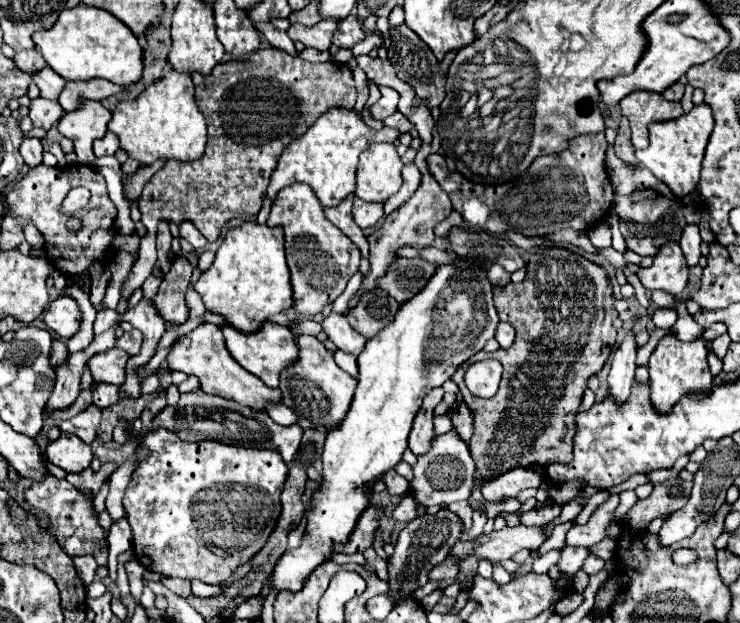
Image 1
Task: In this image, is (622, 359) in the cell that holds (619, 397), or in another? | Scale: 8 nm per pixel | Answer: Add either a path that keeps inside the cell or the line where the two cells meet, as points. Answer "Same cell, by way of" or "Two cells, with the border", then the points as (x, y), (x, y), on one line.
Same cell, by way of (620, 378)

